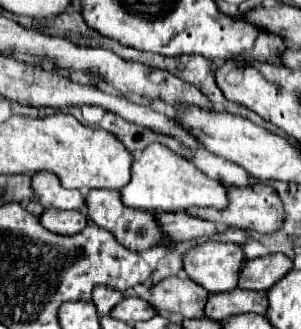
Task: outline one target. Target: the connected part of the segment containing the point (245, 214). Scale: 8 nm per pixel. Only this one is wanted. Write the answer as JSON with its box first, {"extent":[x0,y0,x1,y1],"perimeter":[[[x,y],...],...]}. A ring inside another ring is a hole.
{"extent":[190,182,282,232],"perimeter":[[[252,182],[246,186],[228,186],[224,184],[226,194],[228,194],[228,206],[218,210],[218,208],[190,208],[190,214],[202,220],[210,220],[216,224],[224,226],[234,226],[234,228],[244,228],[244,230],[256,230],[256,232],[276,232],[282,226],[282,202],[276,194],[276,190],[266,184],[266,182]]]}

